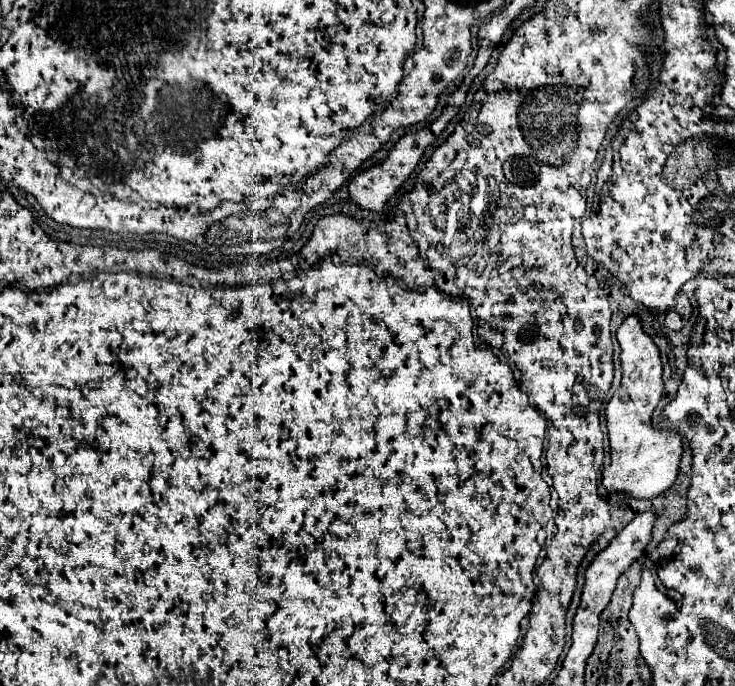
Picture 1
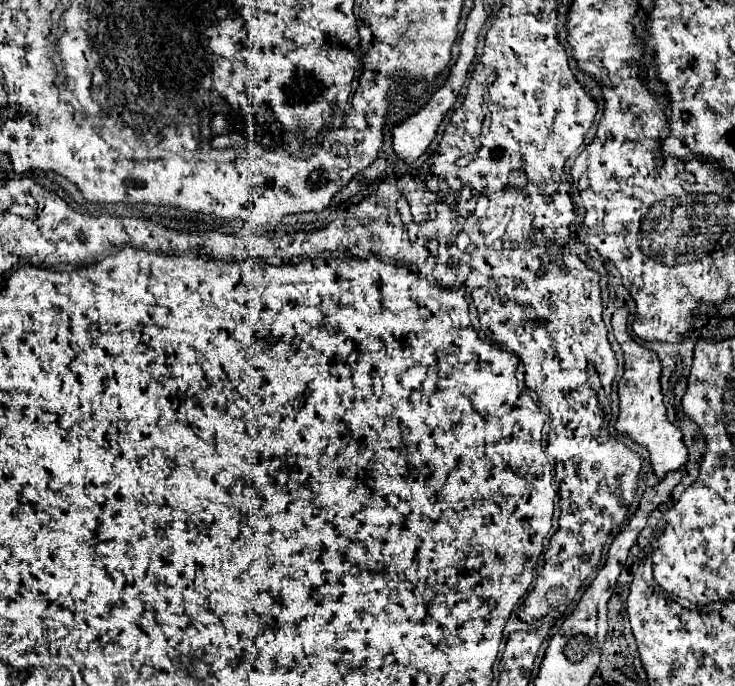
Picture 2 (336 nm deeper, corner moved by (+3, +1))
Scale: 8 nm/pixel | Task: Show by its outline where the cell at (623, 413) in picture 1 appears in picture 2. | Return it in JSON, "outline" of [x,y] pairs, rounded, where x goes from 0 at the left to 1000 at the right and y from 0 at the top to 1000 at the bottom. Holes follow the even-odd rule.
{"outline":[[[838,450],[833,456],[833,485],[846,506],[849,515],[849,547],[841,555],[841,576],[844,576],[844,605],[838,614],[838,625],[844,631],[854,631],[871,652],[882,655],[887,669],[887,684],[895,698],[903,698],[906,690],[922,687],[936,672],[936,655],[928,643],[928,628],[914,620],[906,608],[906,593],[901,587],[898,570],[898,544],[901,532],[895,517],[873,503],[868,503],[854,485],[854,453]]]}

